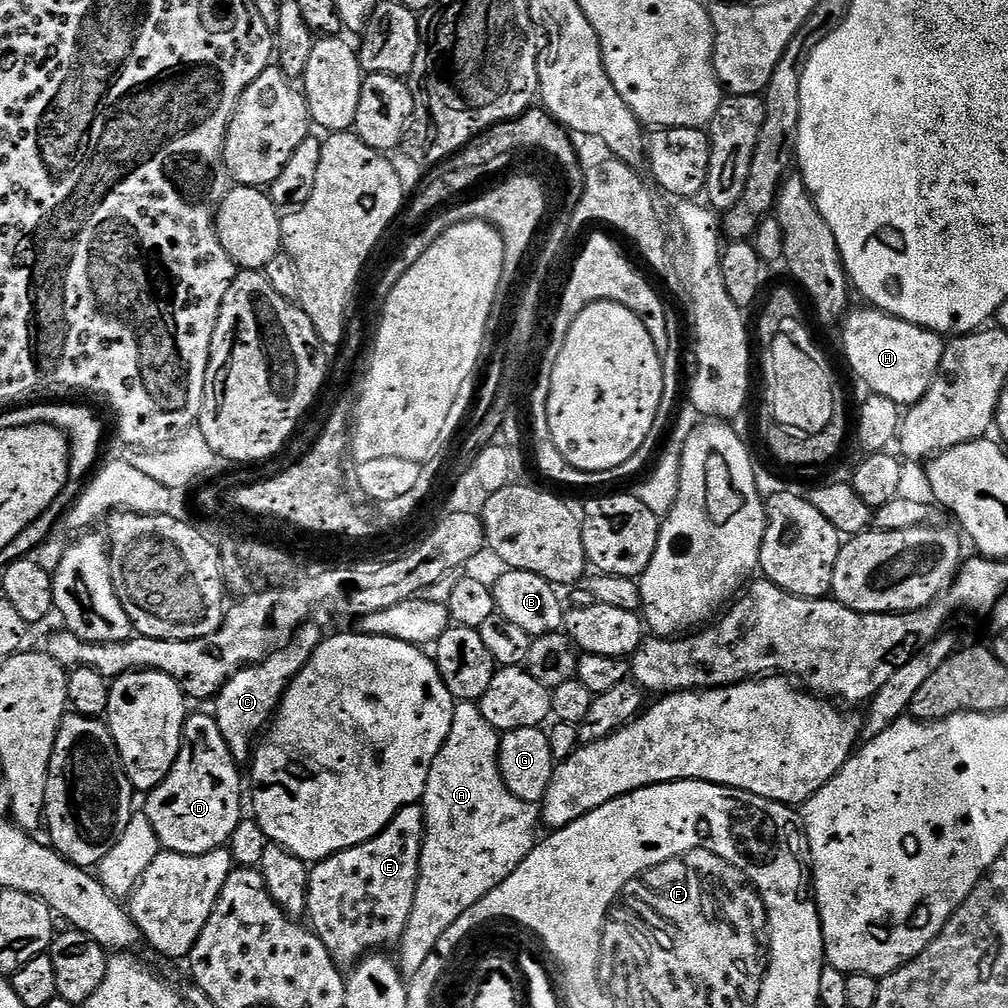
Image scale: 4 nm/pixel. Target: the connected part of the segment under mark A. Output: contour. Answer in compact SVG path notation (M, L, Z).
M457 703L452 715L450 734L438 750L438 758L430 766L430 778L426 778L426 790L422 807L424 809L424 845L420 851L420 877L414 898L414 910L410 914L410 922L406 922L406 930L398 945L398 967L401 976L410 978L423 966L430 954L438 946L438 938L442 938L451 925L470 906L474 906L490 890L494 890L515 872L515 868L523 862L538 843L536 827L542 824L542 812L530 802L522 802L522 798L514 798L506 786L500 773L500 738L486 718L482 718L479 703Z

